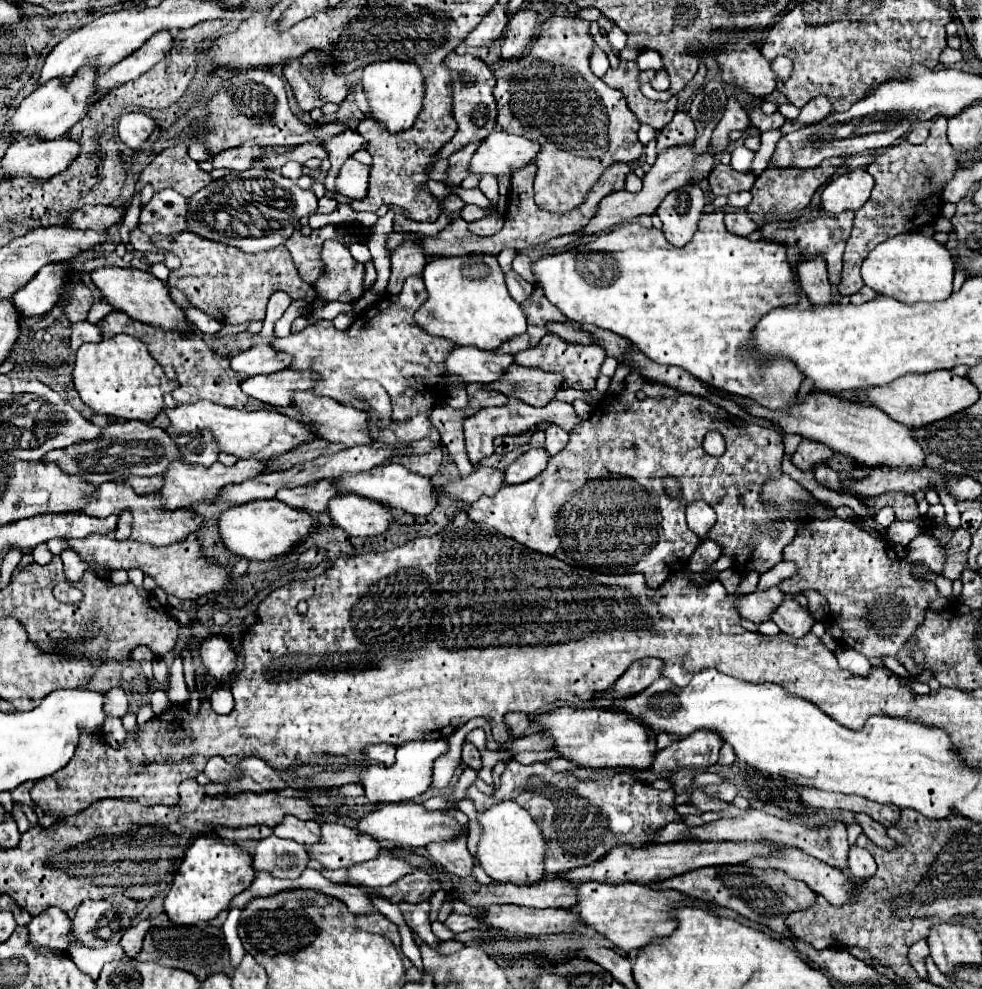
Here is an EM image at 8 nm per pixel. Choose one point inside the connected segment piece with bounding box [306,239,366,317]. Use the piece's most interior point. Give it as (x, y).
(342, 280)

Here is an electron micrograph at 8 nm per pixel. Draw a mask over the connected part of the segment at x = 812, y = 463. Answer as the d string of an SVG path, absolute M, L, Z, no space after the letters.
M802 439L802 443L798 445L796 453L792 455L792 463L802 473L814 473L816 465L818 463L826 463L832 455L834 455L834 451L830 447L824 447L822 443L816 443L816 441Z

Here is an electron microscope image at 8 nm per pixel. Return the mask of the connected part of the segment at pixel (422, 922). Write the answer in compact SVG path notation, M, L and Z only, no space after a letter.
M422 901L422 903L400 903L400 911L404 915L406 925L428 945L436 945L438 937L432 933L430 929L430 901Z

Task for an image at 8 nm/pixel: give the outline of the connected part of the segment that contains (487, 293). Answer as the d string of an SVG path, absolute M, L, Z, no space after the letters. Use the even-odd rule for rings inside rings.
M476 253L464 257L438 257L426 263L422 277L428 299L414 313L414 319L430 335L450 339L456 345L494 351L504 341L526 331L524 311L508 295L504 273L494 255ZM430 311L434 311L434 317L428 315Z

